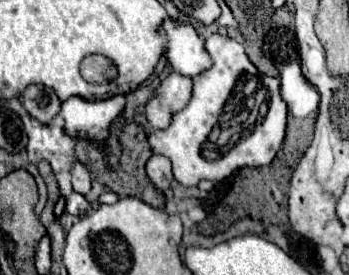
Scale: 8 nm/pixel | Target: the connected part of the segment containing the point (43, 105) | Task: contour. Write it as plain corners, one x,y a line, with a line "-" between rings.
29,85
23,93
23,107
37,121
49,123
59,113
61,101
51,89
45,89
43,85

